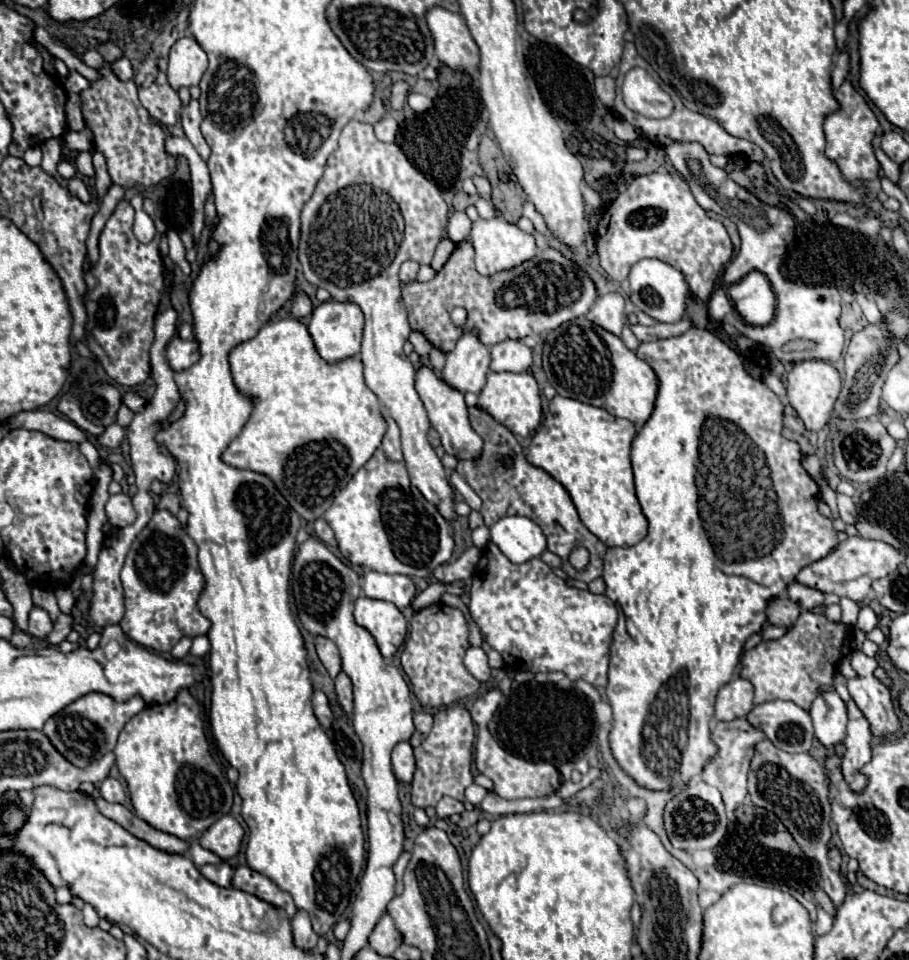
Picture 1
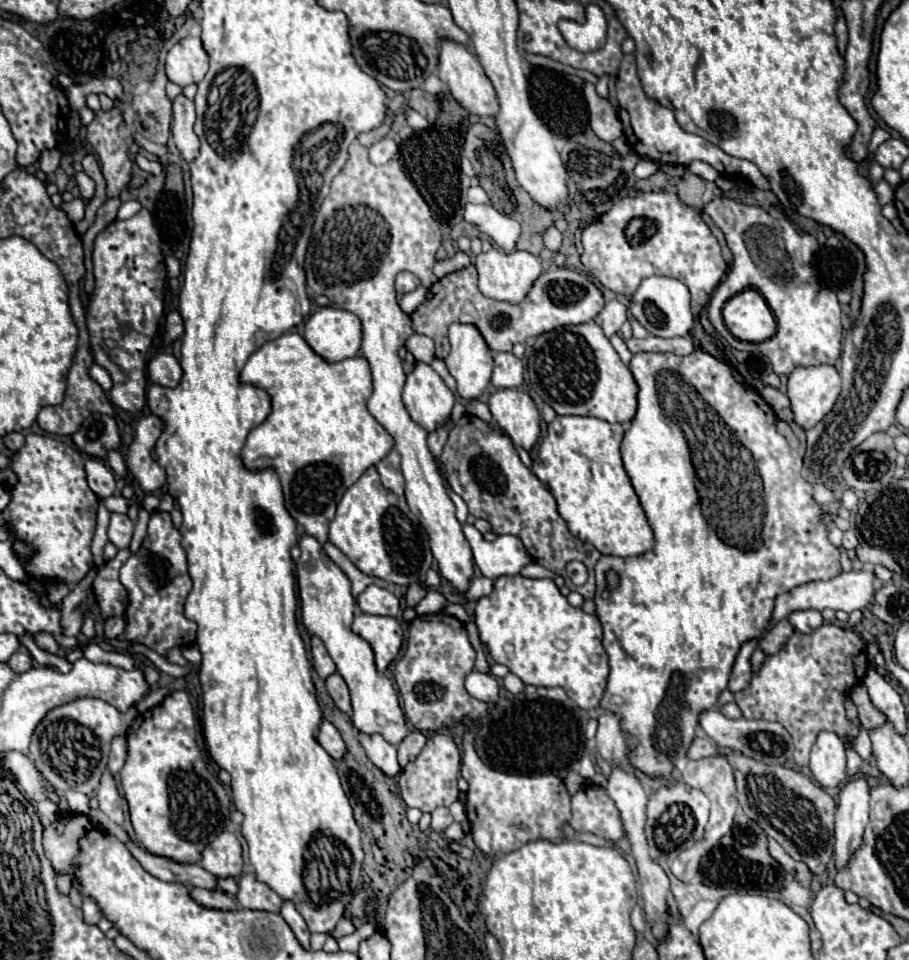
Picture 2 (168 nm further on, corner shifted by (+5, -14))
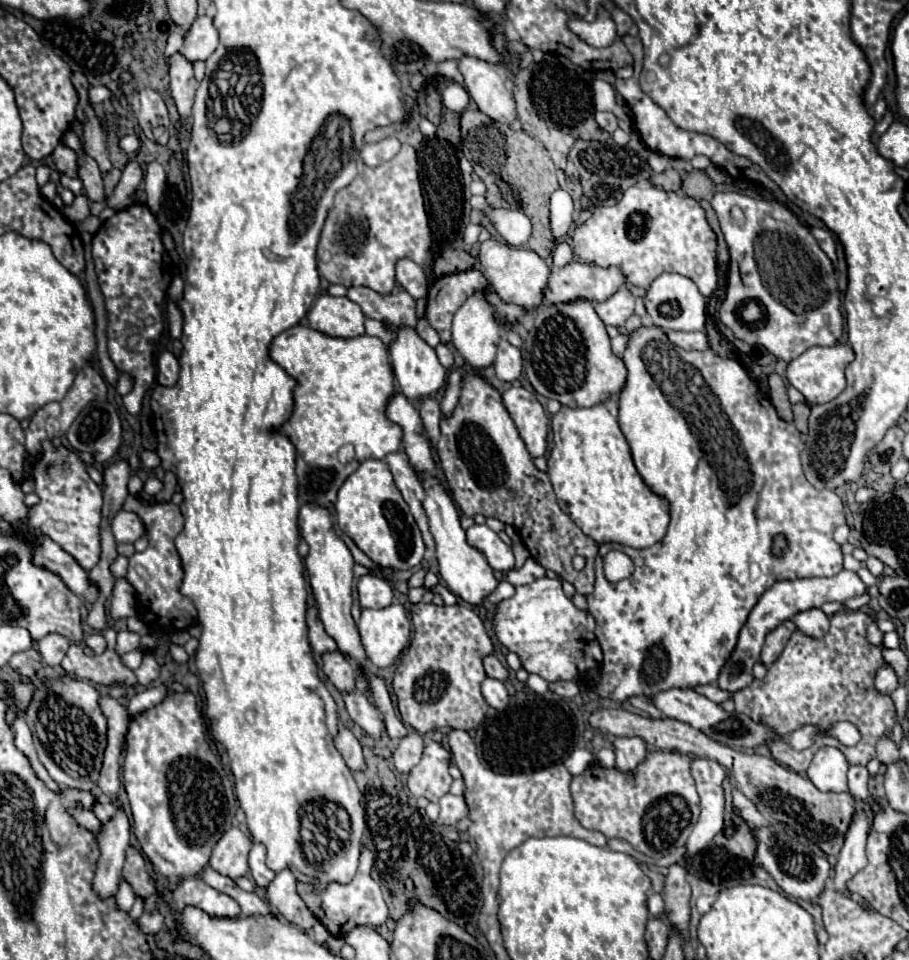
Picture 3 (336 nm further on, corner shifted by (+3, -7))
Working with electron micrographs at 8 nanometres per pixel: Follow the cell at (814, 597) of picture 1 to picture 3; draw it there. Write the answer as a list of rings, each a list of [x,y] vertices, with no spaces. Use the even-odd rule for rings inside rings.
[[[808,609],[792,617],[796,627],[810,637],[824,637],[828,633],[828,617],[822,609]]]

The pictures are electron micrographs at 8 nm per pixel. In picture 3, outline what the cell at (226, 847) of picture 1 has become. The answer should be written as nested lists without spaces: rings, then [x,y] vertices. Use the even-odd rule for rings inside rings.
[[[230,827],[214,845],[210,867],[230,879],[242,877],[248,873],[250,847],[252,847],[252,841],[238,827]]]

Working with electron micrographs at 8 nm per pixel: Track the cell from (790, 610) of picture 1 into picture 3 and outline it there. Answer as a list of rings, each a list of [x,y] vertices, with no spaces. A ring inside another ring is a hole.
[[[784,621],[766,635],[766,643],[762,647],[762,663],[764,665],[774,663],[774,659],[780,655],[780,651],[784,649],[784,645],[788,643],[788,639],[794,631],[796,631],[796,625],[792,621]]]

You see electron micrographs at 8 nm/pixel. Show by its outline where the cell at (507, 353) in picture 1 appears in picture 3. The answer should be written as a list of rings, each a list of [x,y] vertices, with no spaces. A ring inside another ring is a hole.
[[[506,339],[498,343],[498,355],[494,361],[494,369],[498,379],[516,381],[522,375],[522,355],[520,349],[510,345]]]

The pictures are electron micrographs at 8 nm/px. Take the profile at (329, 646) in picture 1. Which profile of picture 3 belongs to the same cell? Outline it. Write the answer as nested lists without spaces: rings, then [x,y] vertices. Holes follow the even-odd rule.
[[[310,607],[308,615],[306,615],[306,623],[308,623],[308,639],[314,651],[314,657],[320,659],[324,653],[334,653],[336,651],[336,643],[332,637],[326,635],[322,621],[318,617],[318,609]]]

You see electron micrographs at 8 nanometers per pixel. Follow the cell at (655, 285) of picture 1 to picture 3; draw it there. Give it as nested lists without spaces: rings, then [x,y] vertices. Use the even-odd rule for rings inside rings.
[[[662,273],[652,281],[644,297],[646,311],[656,327],[672,331],[704,331],[706,323],[706,299],[700,295],[692,279],[678,273]]]

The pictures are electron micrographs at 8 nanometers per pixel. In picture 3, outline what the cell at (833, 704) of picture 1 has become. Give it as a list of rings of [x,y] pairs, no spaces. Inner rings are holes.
[[[820,747],[808,767],[808,779],[820,791],[848,791],[848,761],[836,747]]]

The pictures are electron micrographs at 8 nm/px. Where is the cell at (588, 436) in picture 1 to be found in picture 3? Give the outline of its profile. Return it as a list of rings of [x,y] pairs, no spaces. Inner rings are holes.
[[[608,399],[588,409],[562,407],[552,417],[552,433],[554,433],[554,445],[550,449],[546,473],[554,485],[554,493],[562,511],[572,517],[572,521],[584,531],[584,535],[592,537],[596,543],[620,543],[624,547],[636,547],[636,549],[650,547],[664,537],[670,521],[668,503],[662,497],[654,495],[638,475],[630,457],[628,443],[618,425],[616,399]]]

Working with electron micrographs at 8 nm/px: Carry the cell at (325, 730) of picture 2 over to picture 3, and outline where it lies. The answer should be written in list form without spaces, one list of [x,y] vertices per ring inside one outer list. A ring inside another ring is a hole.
[[[340,725],[338,733],[334,737],[334,745],[350,769],[364,769],[364,757],[362,757],[360,741],[352,735],[352,731],[348,727]]]

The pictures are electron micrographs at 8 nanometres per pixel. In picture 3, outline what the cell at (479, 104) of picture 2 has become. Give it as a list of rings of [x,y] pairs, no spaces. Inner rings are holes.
[[[462,55],[456,63],[464,75],[464,89],[478,109],[492,119],[510,125],[516,119],[516,105],[500,71],[490,63],[468,55]]]

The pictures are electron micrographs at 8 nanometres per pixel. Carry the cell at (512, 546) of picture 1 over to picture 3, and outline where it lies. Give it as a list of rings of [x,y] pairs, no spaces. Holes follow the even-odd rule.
[[[472,525],[466,531],[466,537],[468,537],[468,543],[472,543],[476,549],[480,549],[486,555],[492,569],[506,573],[506,571],[510,571],[514,567],[512,547],[506,545],[498,537],[498,533],[494,533],[486,525]]]

